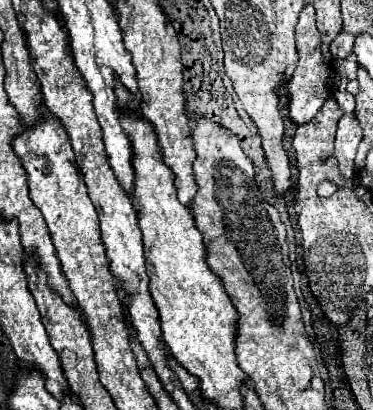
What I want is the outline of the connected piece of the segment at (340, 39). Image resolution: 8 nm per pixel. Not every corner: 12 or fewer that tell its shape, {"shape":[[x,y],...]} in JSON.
{"shape":[[341,31],[331,43],[335,59],[353,51],[353,35]]}

